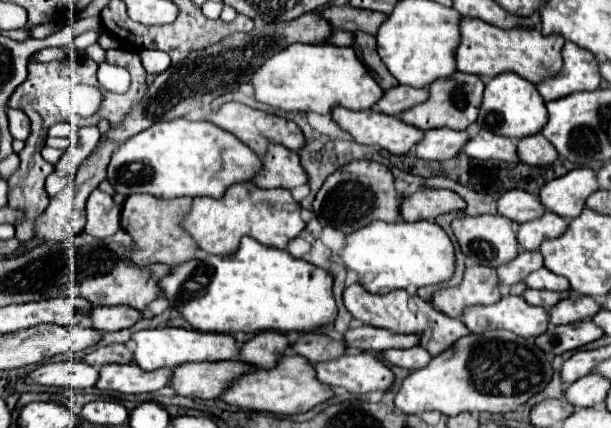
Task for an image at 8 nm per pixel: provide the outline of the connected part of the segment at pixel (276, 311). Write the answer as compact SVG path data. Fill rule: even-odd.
M242 237L238 251L232 255L206 255L204 259L190 259L172 267L166 277L158 281L160 295L170 301L170 307L180 313L198 331L214 333L260 333L260 331L312 331L336 317L336 303L332 297L332 275L316 265L296 259L284 249L260 245L252 237Z

